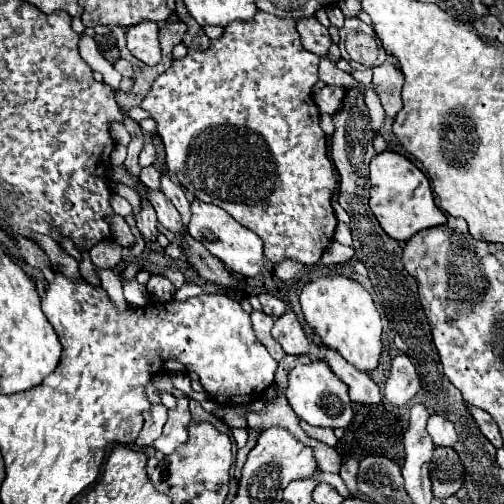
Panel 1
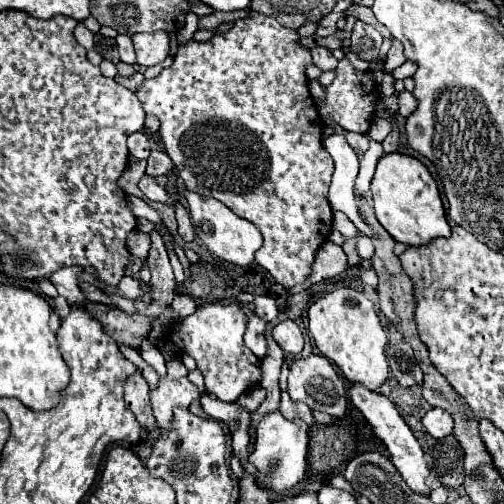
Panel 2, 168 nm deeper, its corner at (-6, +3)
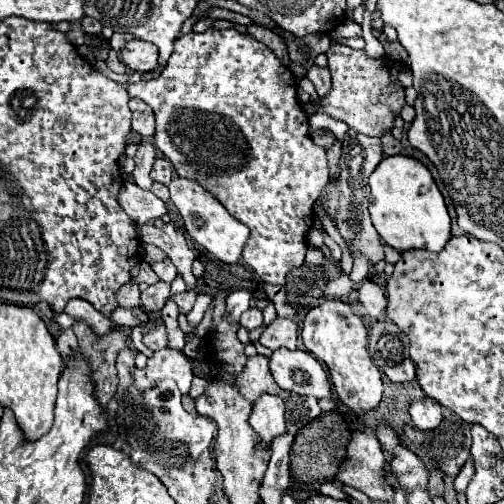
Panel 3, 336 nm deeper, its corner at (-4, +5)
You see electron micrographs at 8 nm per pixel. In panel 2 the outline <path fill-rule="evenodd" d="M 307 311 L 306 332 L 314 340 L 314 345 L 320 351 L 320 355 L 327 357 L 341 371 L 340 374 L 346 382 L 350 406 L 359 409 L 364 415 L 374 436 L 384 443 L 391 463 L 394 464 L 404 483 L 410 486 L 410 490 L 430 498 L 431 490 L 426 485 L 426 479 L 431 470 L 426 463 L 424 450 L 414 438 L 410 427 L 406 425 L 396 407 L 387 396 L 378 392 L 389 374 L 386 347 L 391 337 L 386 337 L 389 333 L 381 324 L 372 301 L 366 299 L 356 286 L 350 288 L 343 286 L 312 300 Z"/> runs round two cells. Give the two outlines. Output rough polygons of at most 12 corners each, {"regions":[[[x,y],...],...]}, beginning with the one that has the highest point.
{"regions":[[[356,286],[308,306],[309,337],[346,385],[378,391],[391,341]],[[346,388],[404,483],[430,498],[422,446],[387,396]]]}

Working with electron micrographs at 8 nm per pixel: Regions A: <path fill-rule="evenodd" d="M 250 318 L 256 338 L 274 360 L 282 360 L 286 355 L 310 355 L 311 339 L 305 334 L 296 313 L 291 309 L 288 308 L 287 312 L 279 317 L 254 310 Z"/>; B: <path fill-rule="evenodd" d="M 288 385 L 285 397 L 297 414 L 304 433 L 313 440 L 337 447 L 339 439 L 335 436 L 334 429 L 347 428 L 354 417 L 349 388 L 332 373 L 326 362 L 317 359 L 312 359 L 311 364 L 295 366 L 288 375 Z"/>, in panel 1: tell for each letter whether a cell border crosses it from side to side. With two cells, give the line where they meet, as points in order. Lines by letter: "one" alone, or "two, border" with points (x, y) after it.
A: two, border (275, 317), (270, 330), (271, 336), (286, 354)
B: two, border (300, 420), (305, 420), (312, 425), (327, 426), (333, 429)

